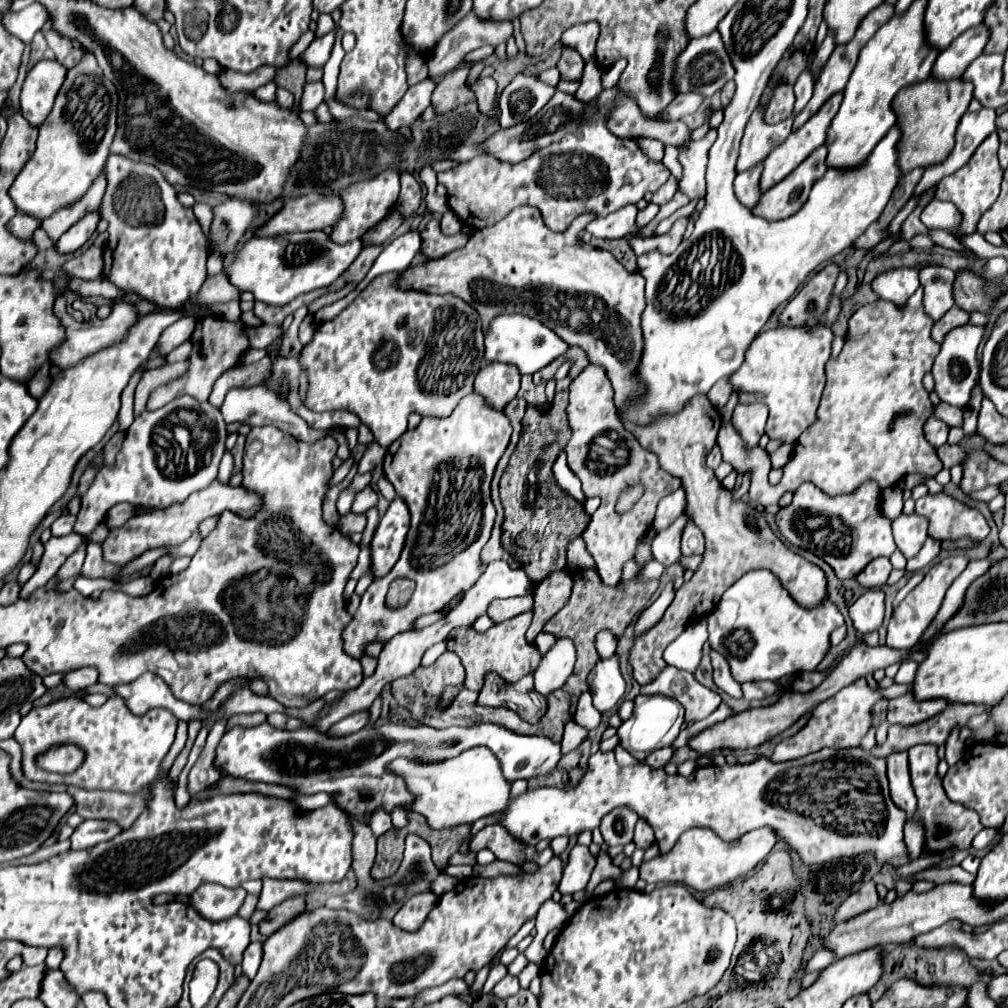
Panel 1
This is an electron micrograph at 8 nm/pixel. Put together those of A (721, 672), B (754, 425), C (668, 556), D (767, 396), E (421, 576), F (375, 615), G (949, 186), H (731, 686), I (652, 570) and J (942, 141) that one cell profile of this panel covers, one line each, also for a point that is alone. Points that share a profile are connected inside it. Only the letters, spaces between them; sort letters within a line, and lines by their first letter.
A H
B
C
D
E F
G
I
J

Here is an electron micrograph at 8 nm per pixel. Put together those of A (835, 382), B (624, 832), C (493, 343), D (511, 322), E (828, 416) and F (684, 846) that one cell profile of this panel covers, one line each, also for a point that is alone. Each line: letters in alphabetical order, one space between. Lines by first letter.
A E
B
C D
F

